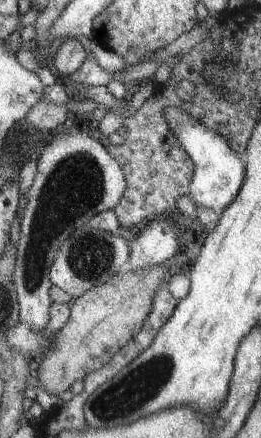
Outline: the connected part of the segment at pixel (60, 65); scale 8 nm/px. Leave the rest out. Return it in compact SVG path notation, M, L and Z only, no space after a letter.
M77 37L59 42L56 54L52 56L53 71L62 77L74 74L86 60L88 50Z

